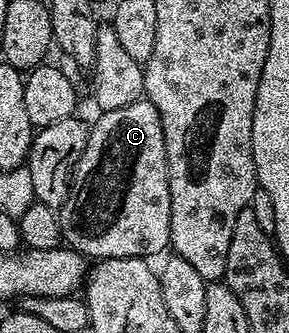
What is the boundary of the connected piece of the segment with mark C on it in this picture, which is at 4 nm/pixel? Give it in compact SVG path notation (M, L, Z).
M143 97L124 109L102 111L99 116L90 127L88 145L74 170L70 195L57 212L62 238L78 254L94 261L151 257L170 247L170 186L160 113Z

